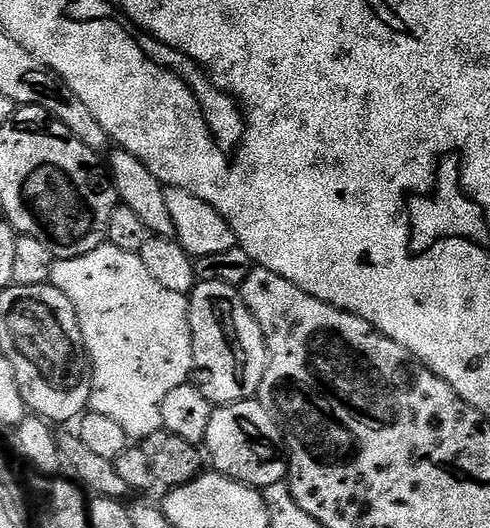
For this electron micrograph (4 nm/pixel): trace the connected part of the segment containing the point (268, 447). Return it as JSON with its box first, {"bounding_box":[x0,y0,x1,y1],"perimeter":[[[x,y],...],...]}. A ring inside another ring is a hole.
{"bounding_box":[204,398,290,489],"perimeter":[[[257,398],[215,406],[208,421],[204,451],[219,475],[247,483],[249,487],[261,489],[281,483],[290,470],[290,456],[286,454],[282,431]]]}

